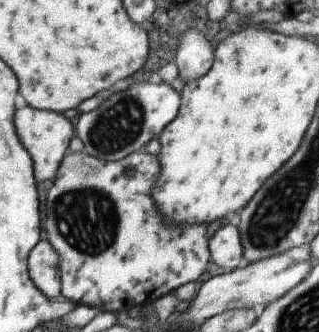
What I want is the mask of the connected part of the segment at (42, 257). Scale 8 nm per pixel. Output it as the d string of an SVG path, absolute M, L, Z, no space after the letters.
M41 239L28 258L30 279L48 299L60 296L59 263L58 252L47 239Z

